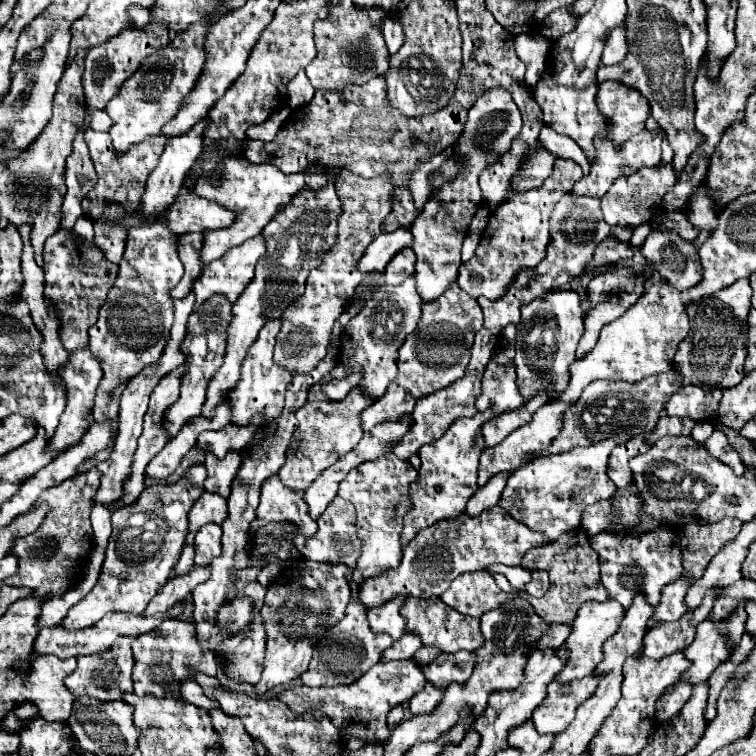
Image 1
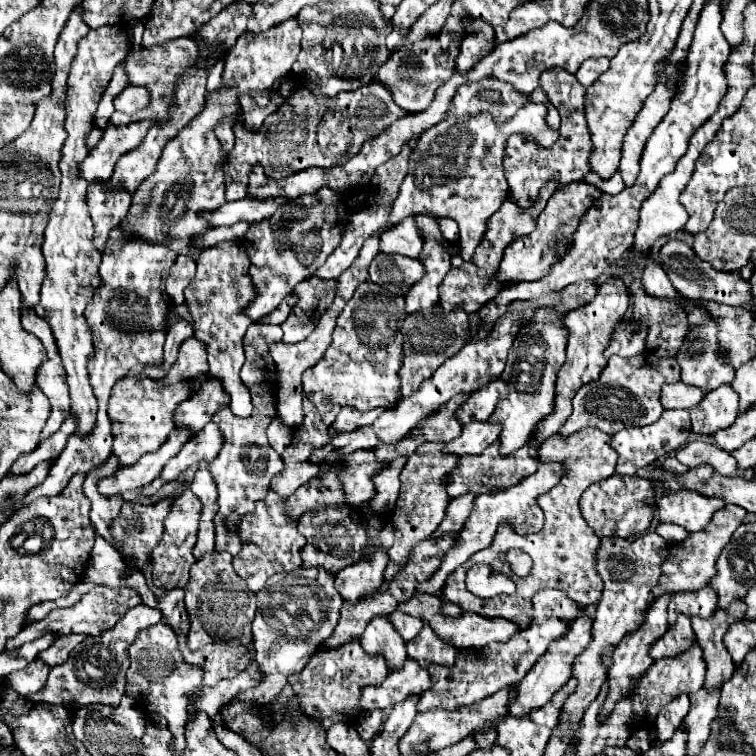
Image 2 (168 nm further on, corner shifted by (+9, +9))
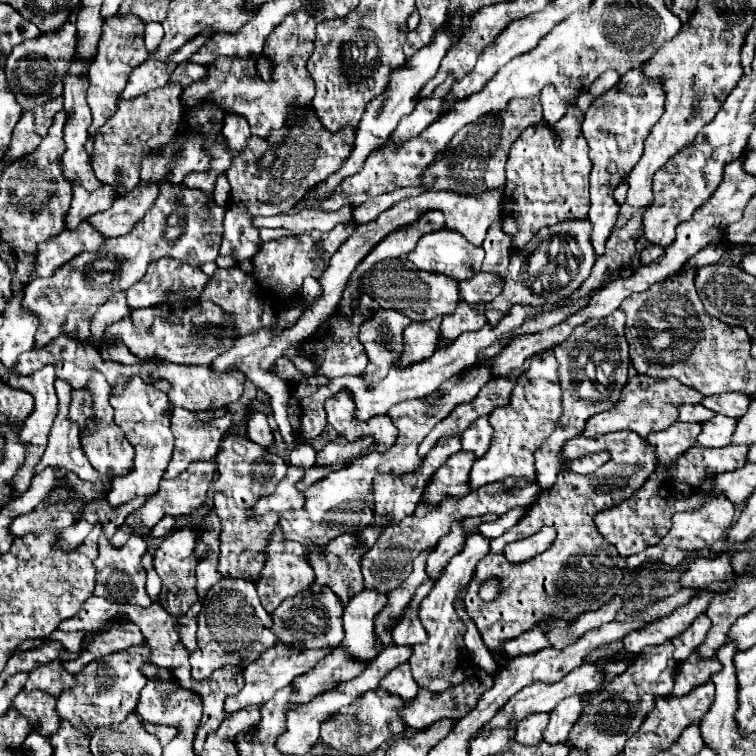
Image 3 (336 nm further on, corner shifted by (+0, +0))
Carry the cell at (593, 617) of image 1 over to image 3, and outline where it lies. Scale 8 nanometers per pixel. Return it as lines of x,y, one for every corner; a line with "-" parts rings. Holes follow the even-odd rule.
532,713
532,717
526,717
516,727
516,741
522,745
538,745
542,741
542,731
548,725
550,713

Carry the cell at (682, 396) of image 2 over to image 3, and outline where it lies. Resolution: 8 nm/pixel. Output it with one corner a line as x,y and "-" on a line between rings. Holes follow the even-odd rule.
680,405
678,409
678,419
680,421
690,421
690,423
704,423
712,417
712,411
702,407
702,405

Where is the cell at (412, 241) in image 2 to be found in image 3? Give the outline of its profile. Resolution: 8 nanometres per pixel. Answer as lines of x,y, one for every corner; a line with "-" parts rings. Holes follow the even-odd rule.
440,229
420,237
408,259
422,271
444,273
464,281
480,271
484,249
468,243
456,231

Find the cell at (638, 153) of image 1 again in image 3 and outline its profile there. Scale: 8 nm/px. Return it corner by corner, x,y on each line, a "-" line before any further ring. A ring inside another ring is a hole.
572,219
562,221
554,227
542,229
534,241
528,243
526,251
516,251
510,255
510,267
504,275
504,293
496,297
496,301
490,301
484,309
488,323
496,325
512,305
544,305
544,303
556,303
576,291
582,281
590,275
590,269
594,265
594,251
592,243
588,241
588,231
592,231
592,223
588,219

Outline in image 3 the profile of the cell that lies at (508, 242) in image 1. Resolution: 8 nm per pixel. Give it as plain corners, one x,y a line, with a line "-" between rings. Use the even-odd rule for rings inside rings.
462,299
460,305
456,305
456,313
442,319
440,335
446,341
454,341
458,335
462,335
466,331
476,331
484,325
486,325
484,305
476,305
476,309
472,309
472,305
464,303
464,299

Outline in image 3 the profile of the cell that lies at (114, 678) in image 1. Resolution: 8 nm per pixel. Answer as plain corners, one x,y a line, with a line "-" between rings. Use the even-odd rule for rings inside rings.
140,643
136,647
128,647
126,651
104,655
98,661
90,661
86,669
82,669
78,675
74,675
76,685
72,689
66,689
60,693
56,703
56,713
60,719
70,721
76,729
94,731
98,727
122,723
130,711
136,709
138,693
146,685
144,673
140,673
142,665
148,663
148,643

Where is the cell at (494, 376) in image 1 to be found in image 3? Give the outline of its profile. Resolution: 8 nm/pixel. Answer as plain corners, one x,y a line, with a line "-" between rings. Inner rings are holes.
480,417
462,433
462,449
476,453
476,457
482,457
488,451
490,439
492,439
492,425
488,417

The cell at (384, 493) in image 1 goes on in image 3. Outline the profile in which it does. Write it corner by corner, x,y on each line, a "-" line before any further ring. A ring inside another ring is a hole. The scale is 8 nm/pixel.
364,589
348,601
344,607
344,629
346,637
342,641
344,649
362,661
370,661
376,657
374,651
374,619
388,603
386,593
376,593
376,589

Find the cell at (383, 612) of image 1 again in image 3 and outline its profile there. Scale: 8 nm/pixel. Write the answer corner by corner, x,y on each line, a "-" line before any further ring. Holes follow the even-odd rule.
408,663
392,669
392,673
388,673
388,677
384,677
380,681
380,687
390,691
390,693
400,695
402,699
412,699
418,693
418,685
416,685
410,669
408,669

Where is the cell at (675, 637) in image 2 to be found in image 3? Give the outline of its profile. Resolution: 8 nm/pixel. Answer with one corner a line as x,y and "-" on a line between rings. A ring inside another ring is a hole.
692,651
692,657
688,657
688,661
676,663
672,695
682,697
682,695
690,693
696,685
710,681
710,677
720,669
722,669
722,665
716,657
712,657
708,661
696,661
696,651

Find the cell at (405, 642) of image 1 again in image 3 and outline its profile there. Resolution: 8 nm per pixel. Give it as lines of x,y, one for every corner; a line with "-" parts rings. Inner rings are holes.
408,609
402,617
402,621
394,627
392,631
392,639
396,645
416,645
416,643
424,643
428,639
426,629
422,627
420,619
418,619
418,611
416,609

